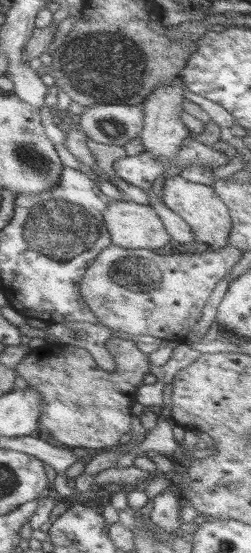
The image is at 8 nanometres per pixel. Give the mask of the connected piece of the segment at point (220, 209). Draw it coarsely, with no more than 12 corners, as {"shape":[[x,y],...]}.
{"shape":[[168,177],[164,206],[191,228],[195,252],[224,248],[231,229],[211,186]]}

